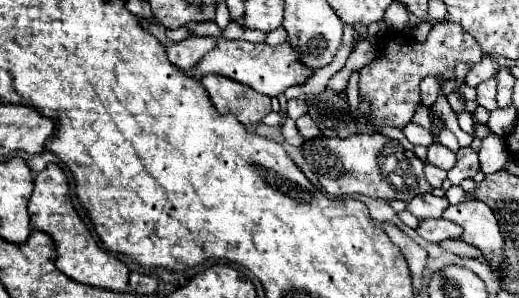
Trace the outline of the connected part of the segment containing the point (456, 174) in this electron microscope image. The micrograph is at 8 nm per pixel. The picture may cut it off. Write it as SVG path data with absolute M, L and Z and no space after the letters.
M464 147L458 149L458 161L456 165L450 169L448 177L452 181L452 185L460 185L462 179L466 177L474 177L480 171L480 161L478 161L478 153L472 147Z

